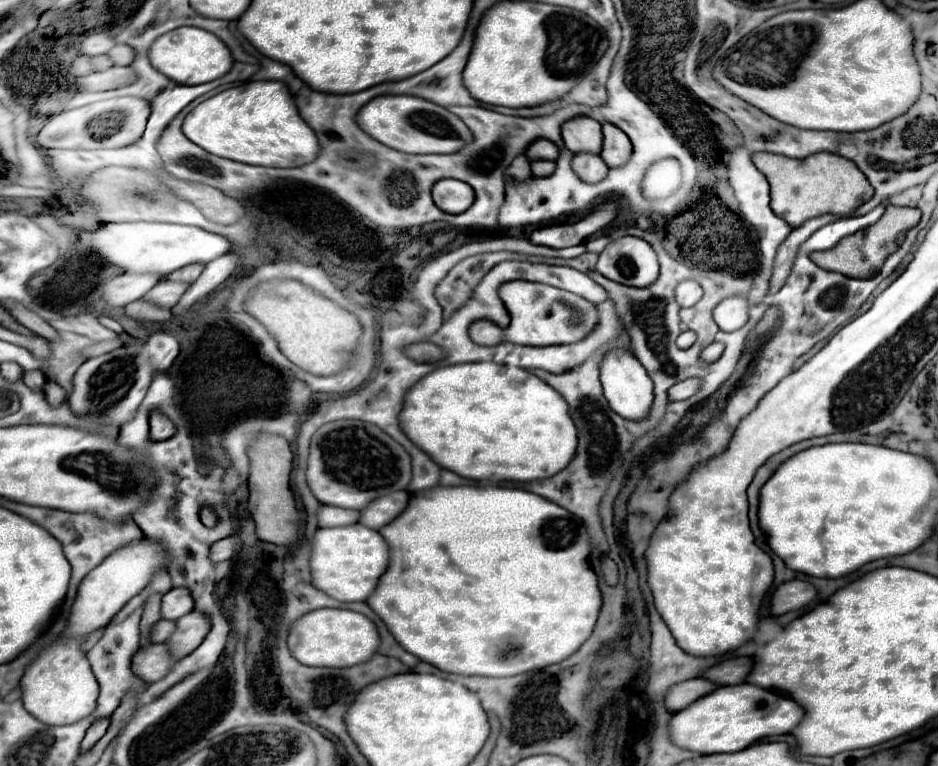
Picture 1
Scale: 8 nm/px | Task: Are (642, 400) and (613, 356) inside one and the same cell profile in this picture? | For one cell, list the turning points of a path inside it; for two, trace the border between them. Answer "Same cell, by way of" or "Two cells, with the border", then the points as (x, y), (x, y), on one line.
Same cell, by way of (635, 387), (620, 375)

